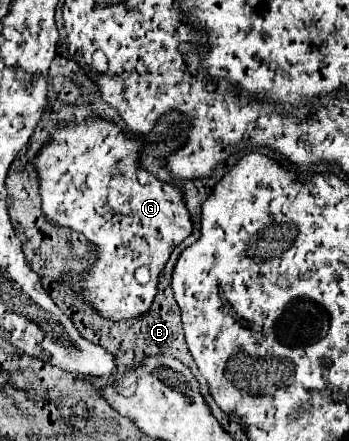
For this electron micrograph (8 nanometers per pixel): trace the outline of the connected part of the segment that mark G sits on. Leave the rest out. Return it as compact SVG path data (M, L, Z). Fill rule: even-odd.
M89 119L89 121L83 121L83 123L77 123L77 125L57 125L53 131L51 131L51 139L39 149L39 153L35 155L33 159L33 167L37 171L37 177L39 177L39 195L41 195L41 207L43 207L43 215L47 219L47 223L55 225L55 227L69 227L71 231L77 231L77 233L83 233L87 237L87 241L91 245L97 247L97 261L93 263L93 267L85 273L85 277L81 275L81 279L73 281L73 293L81 295L83 297L83 303L91 309L95 309L101 317L105 319L111 319L111 321L127 321L127 319L137 319L141 315L147 315L149 313L149 307L157 295L157 279L163 271L163 267L167 265L167 259L171 255L171 251L185 239L191 235L193 231L193 223L191 223L191 215L187 211L187 205L185 205L185 199L183 199L183 193L171 185L171 183L163 183L159 181L153 173L149 173L147 169L141 167L141 151L143 151L145 143L143 141L135 141L135 139L127 139L125 133L111 121L111 119ZM139 267L149 267L149 273L151 273L151 279L147 283L139 283L135 279L135 271Z

